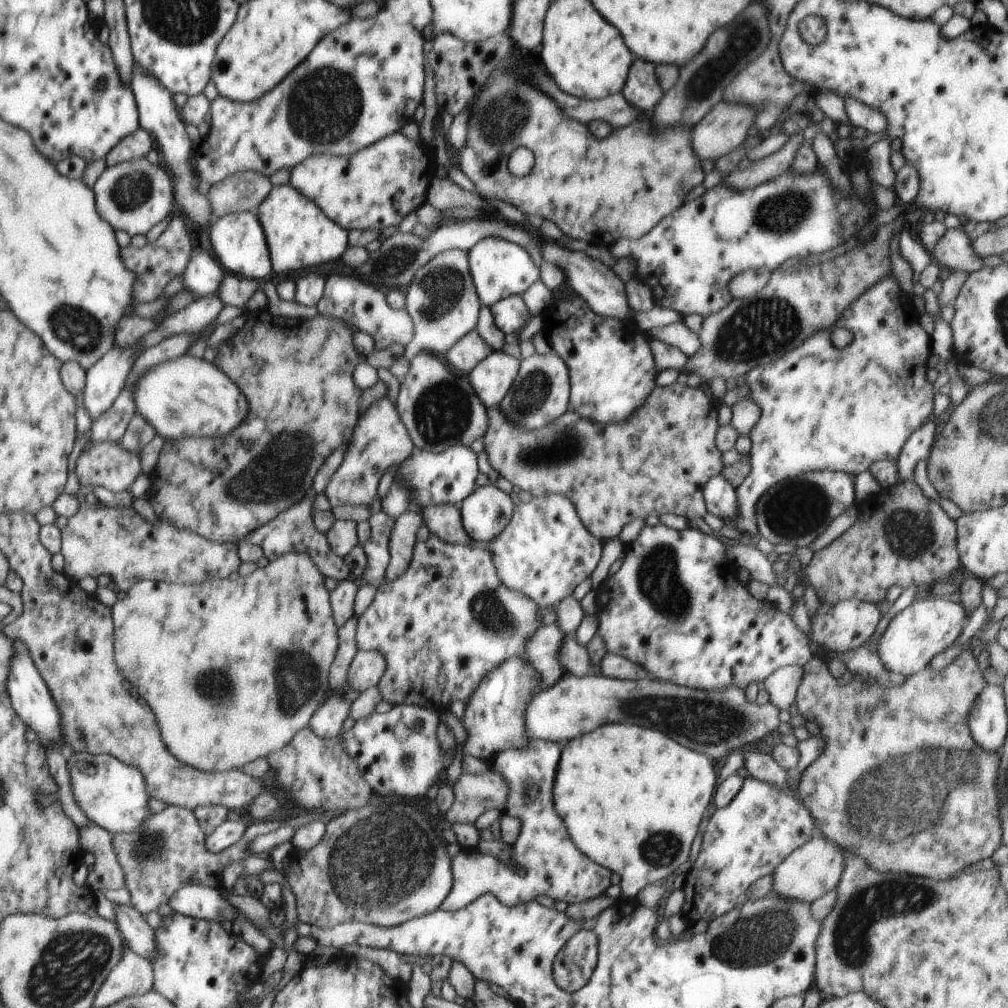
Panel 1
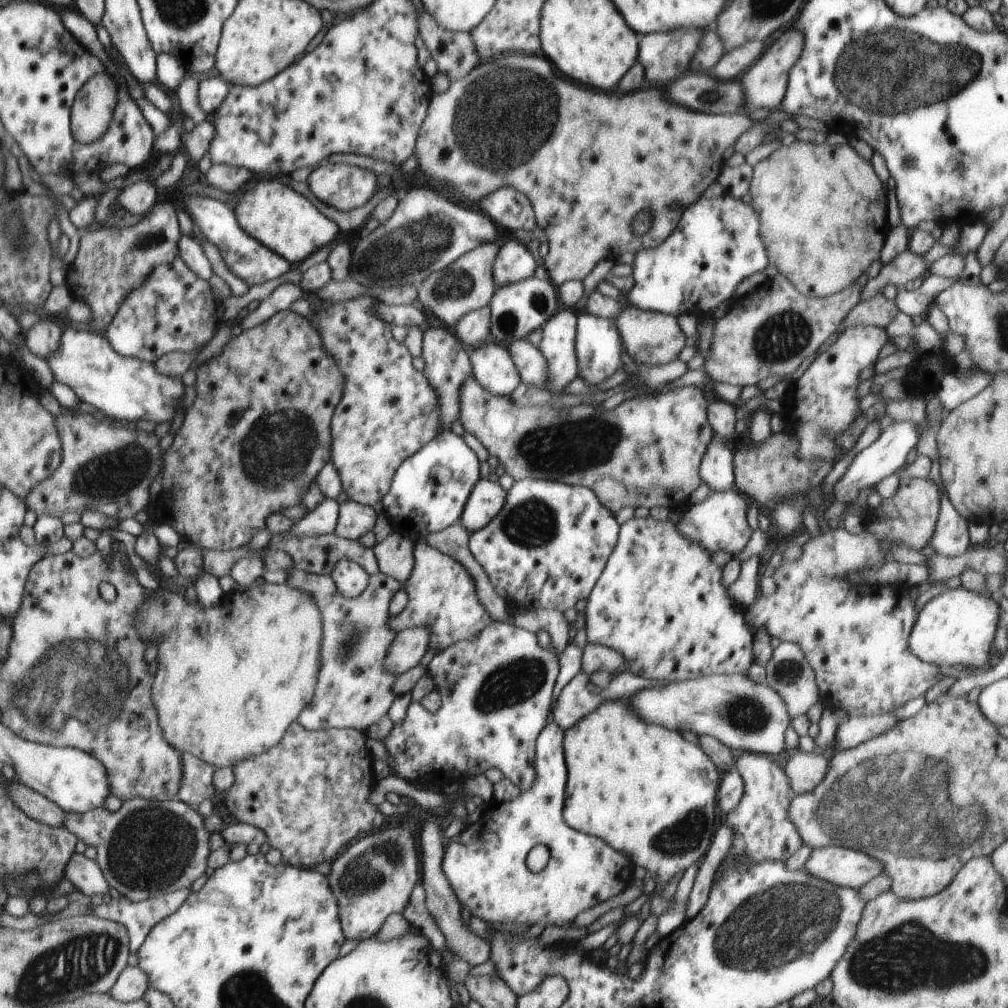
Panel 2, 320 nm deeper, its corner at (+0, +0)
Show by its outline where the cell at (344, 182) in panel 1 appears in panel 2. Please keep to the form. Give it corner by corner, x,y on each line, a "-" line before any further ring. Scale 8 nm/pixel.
322,162
308,174
308,185
314,196
337,210
347,211
364,206
374,196
377,175
372,169

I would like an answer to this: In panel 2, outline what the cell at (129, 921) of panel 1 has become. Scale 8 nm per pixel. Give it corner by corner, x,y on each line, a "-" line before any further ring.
75,853
71,860
68,860
65,876
85,896
95,900
109,896
110,886
104,879
98,862
86,858
83,854

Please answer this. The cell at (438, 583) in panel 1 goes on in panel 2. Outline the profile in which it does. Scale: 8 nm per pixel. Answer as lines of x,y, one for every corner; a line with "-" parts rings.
424,540
415,541
414,569
403,589
408,594
408,604
398,616
388,616
388,628
398,633
408,628
428,628
429,649
441,653
444,648
472,640
490,624
491,617
476,596
476,582
460,562
452,556
431,548

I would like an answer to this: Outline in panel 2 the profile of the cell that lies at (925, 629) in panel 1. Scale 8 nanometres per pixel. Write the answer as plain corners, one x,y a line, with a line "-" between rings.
963,587
947,588
943,594
927,602
917,614
908,646
920,661
934,664
941,670
966,666
981,671
988,666
1001,617
1004,614
999,608
997,596
988,598

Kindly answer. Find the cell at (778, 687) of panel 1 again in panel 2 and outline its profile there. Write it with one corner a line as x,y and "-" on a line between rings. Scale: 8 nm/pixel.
781,643
773,650
772,657
766,666
766,676
766,683
784,700
784,706
791,719
806,715
812,706
821,701
814,672
798,644

